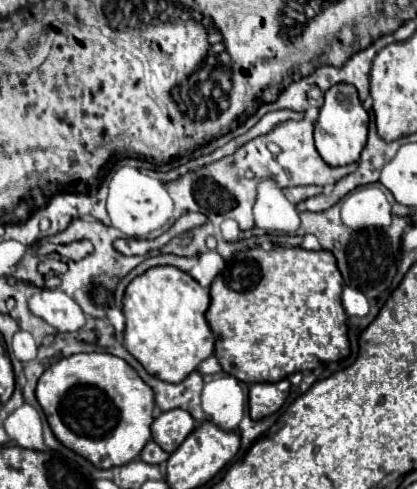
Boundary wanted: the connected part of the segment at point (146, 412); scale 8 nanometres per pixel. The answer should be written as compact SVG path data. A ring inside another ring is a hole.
M79 353L53 363L37 383L37 401L53 429L53 435L71 451L91 461L97 469L131 463L151 437L151 387L123 359L111 353Z

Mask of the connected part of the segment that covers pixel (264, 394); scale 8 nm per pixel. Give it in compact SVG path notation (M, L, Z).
M283 379L279 383L253 383L249 389L249 413L253 421L259 421L267 415L273 415L281 409L287 399L289 381Z

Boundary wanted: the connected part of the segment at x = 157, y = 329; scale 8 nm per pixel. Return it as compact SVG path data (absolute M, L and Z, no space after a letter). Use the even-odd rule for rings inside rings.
M169 265L151 267L143 275L135 277L129 283L129 287L125 289L125 299L123 299L123 313L125 313L123 345L125 345L125 349L153 377L159 377L161 381L167 381L167 383L183 381L183 377L193 373L201 361L205 361L207 357L211 357L215 353L215 337L205 319L209 303L211 303L209 289L203 289L189 273L183 273L181 269L169 267Z

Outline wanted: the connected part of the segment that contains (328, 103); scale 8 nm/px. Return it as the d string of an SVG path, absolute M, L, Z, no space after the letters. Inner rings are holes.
M347 83L333 85L325 93L325 103L319 109L319 119L315 121L315 147L321 159L333 167L357 163L359 153L367 141L367 129L369 129L367 123L369 123L369 115L361 105L355 87Z

